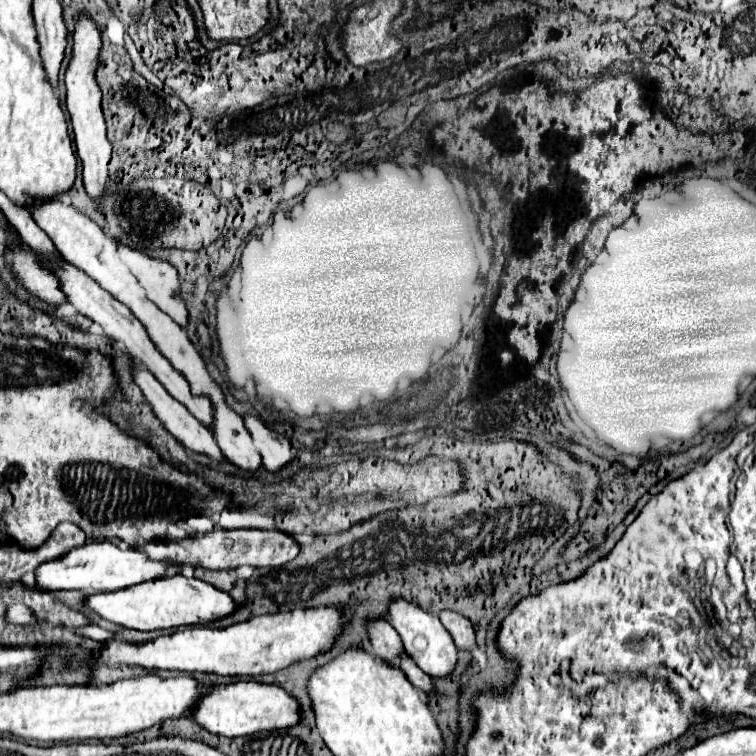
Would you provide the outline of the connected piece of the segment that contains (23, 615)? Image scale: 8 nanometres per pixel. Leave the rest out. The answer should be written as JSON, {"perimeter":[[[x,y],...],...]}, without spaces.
{"perimeter":[[[11,604],[9,612],[7,612],[7,620],[17,622],[17,624],[31,624],[33,614],[27,608],[23,608],[23,604]]]}

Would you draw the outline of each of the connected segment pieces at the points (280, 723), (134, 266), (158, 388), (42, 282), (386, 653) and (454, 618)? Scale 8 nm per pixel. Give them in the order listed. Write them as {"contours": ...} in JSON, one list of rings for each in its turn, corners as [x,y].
{"contours":[[[[241,680],[235,684],[219,684],[201,700],[201,704],[193,710],[191,718],[205,726],[211,734],[221,734],[227,738],[235,736],[249,736],[263,730],[287,730],[299,724],[301,720],[301,706],[295,696],[283,690],[277,684],[259,684],[253,680]]],[[[119,246],[119,256],[139,278],[141,286],[147,292],[147,298],[165,314],[169,314],[183,330],[187,330],[189,310],[179,294],[179,272],[171,264],[149,258],[129,246]]],[[[135,364],[133,366],[135,368],[135,382],[139,384],[139,388],[143,390],[143,394],[145,394],[145,398],[147,398],[147,402],[153,406],[153,412],[155,412],[155,416],[163,422],[163,426],[187,448],[187,450],[193,450],[193,452],[205,452],[205,454],[209,454],[211,458],[215,458],[215,460],[221,460],[223,456],[221,456],[221,450],[217,448],[217,442],[213,440],[213,434],[193,416],[193,414],[189,414],[187,410],[185,410],[185,406],[181,404],[181,402],[177,402],[177,400],[173,400],[173,396],[159,384],[159,380],[147,370],[147,368],[143,368],[141,364]]],[[[5,252],[5,260],[11,264],[17,280],[33,296],[41,298],[49,306],[61,306],[67,302],[53,272],[45,272],[45,268],[37,268],[37,260],[33,260],[33,256],[17,256],[17,252]]],[[[377,620],[369,624],[369,638],[371,638],[371,648],[373,648],[373,656],[377,660],[383,660],[391,666],[399,664],[401,654],[405,654],[403,642],[397,634],[397,630],[385,622],[385,620]]],[[[449,610],[441,612],[439,618],[441,618],[441,624],[451,632],[451,636],[453,636],[453,640],[455,640],[459,650],[467,650],[469,652],[469,650],[473,650],[477,646],[475,628],[467,618],[463,618],[457,612],[449,612]]]]}

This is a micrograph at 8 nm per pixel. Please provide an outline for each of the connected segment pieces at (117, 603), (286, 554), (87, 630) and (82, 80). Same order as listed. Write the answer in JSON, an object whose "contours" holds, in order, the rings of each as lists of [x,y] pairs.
{"contours":[[[[181,574],[169,576],[165,580],[153,580],[147,584],[135,584],[135,586],[109,592],[109,594],[95,594],[95,596],[89,596],[85,604],[99,616],[107,618],[109,622],[115,622],[133,630],[143,630],[143,632],[171,630],[179,626],[203,626],[203,624],[227,618],[239,608],[239,604],[227,592],[213,588],[211,584],[203,580],[185,578]]],[[[223,530],[223,532],[209,532],[203,536],[195,536],[191,544],[159,540],[159,542],[143,544],[137,550],[145,552],[147,556],[153,556],[153,560],[173,560],[179,566],[199,564],[203,568],[223,570],[223,568],[237,568],[243,564],[251,564],[257,568],[283,566],[299,554],[299,544],[295,542],[291,534],[281,532],[281,530]]],[[[83,626],[83,628],[79,628],[77,632],[83,634],[83,636],[93,638],[93,640],[97,640],[97,642],[109,642],[109,640],[115,638],[115,632],[113,632],[113,630],[103,630],[103,628],[99,628],[99,626]]],[[[81,16],[75,24],[73,34],[73,58],[65,74],[67,82],[67,110],[71,114],[77,154],[83,162],[83,182],[87,188],[87,194],[95,200],[101,200],[107,188],[107,164],[111,160],[111,142],[105,136],[105,120],[101,112],[101,90],[95,80],[95,68],[97,68],[97,56],[101,48],[101,30],[89,16]]]]}

